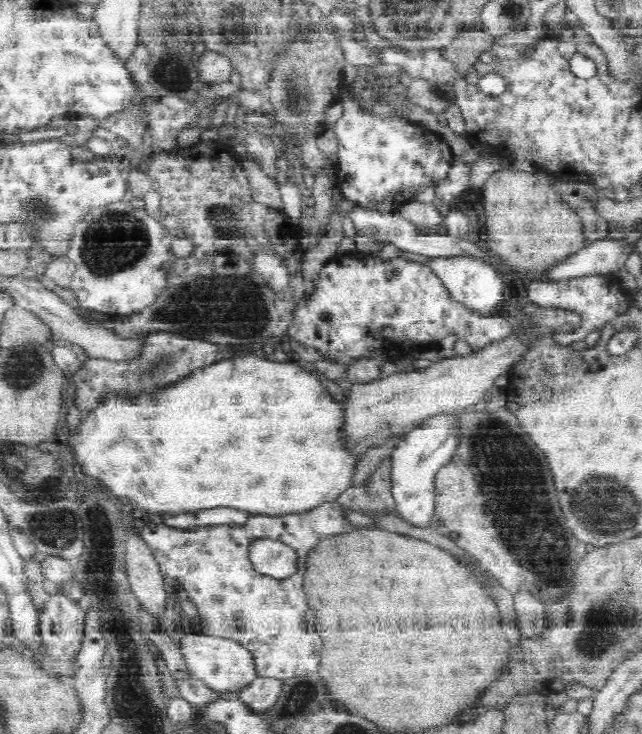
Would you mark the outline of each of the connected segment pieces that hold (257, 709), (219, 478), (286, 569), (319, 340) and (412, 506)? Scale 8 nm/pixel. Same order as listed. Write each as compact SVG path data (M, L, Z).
M257 676L243 690L237 692L238 700L253 713L262 714L276 703L281 684L281 680Z
M244 354L215 361L205 365L204 368L193 369L192 372L180 376L178 380L164 384L162 388L156 386L152 392L150 390L152 388L118 388L102 392L96 398L96 405L82 413L80 424L74 430L70 430L65 423L64 436L60 436L66 444L68 443L74 462L80 467L80 471L107 494L112 492L112 496L118 498L120 506L128 504L128 506L140 508L146 515L160 514L161 516L191 515L216 507L232 507L249 513L276 515L284 512L304 512L320 502L334 501L338 492L351 486L353 467L357 458L350 457L348 451L340 447L340 407L322 385L321 377L297 360L290 359L280 363L259 357L257 354Z
M254 540L248 546L248 558L254 571L274 579L288 578L296 573L296 551L280 540Z
M355 251L337 255L325 266L320 276L313 282L315 291L311 299L300 303L296 309L292 326L287 334L312 349L316 349L329 363L349 366L362 358L376 356L411 357L415 359L426 355L427 348L436 346L446 336L454 334L466 340L476 351L492 340L500 340L512 326L510 319L503 317L494 306L488 312L478 312L468 308L463 302L452 299L440 277L428 266L420 262L406 260L399 256L392 260L381 260L371 253Z
M436 415L426 419L414 430L405 433L403 438L397 441L391 454L391 493L395 500L396 511L404 520L416 526L430 526L435 515L434 476L456 448L452 422L453 416L449 415Z

